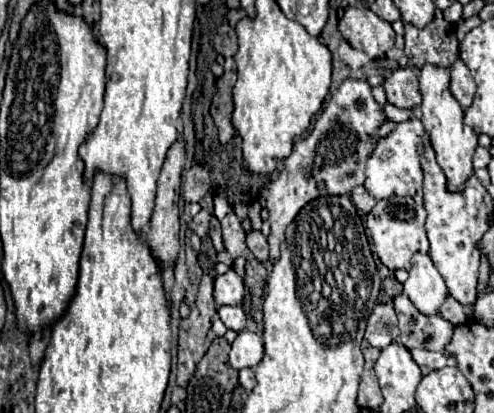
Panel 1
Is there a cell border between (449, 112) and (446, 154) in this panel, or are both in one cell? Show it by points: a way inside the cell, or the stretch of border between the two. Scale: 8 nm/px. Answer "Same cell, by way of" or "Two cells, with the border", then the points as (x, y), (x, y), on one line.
Same cell, by way of (444, 133)

